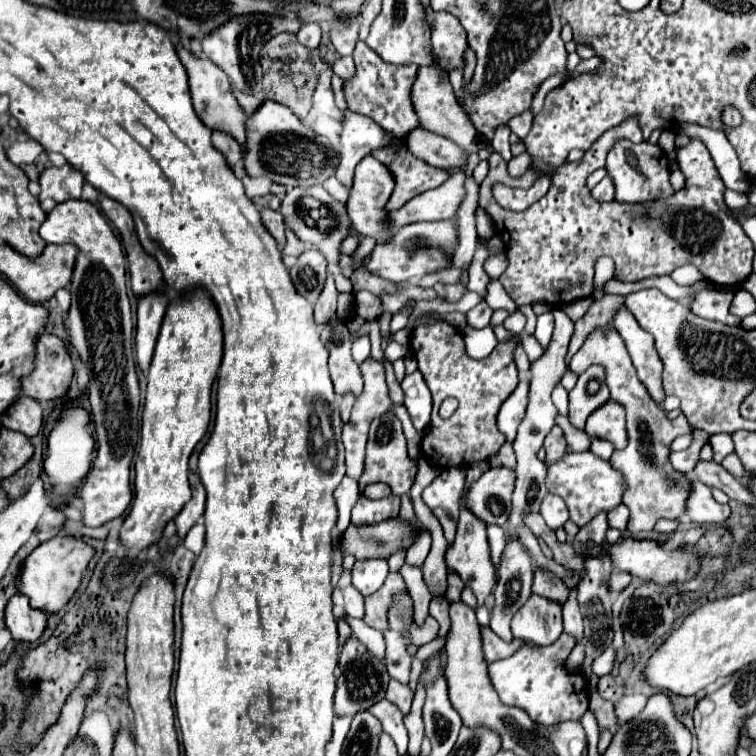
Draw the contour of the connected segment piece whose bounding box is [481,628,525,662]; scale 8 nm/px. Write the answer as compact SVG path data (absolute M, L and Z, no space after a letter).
M483 628L481 630L481 636L483 636L483 652L485 652L485 660L487 662L493 662L497 658L505 658L505 656L511 656L513 652L517 652L519 648L525 646L523 640L503 640L499 638L491 628Z

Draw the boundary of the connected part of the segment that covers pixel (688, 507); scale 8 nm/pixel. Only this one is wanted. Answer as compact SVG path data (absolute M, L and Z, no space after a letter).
M691 486L685 502L685 512L697 524L723 524L731 516L729 504L719 504L713 500L707 486Z

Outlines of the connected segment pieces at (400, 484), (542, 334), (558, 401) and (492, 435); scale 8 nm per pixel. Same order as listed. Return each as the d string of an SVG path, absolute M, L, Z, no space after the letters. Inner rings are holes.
M383 414L371 422L369 442L367 442L367 458L365 458L365 472L359 480L359 488L363 490L371 482L385 482L391 486L393 494L401 496L409 492L411 482L415 478L415 462L407 456L407 444L401 430L401 422L393 414Z
M545 312L537 318L537 330L535 330L535 338L541 342L543 348L547 348L547 342L551 340L551 332L553 332L553 314Z
M561 384L553 390L553 404L557 406L561 416L567 416L567 408L569 408L569 404L567 404L567 390Z
M425 316L423 322L413 328L411 348L415 358L419 358L419 370L433 394L431 428L423 436L423 454L439 468L467 466L469 462L495 456L505 442L503 434L499 434L495 426L495 416L499 406L517 386L517 366L513 362L515 344L499 342L487 358L475 362L467 356L461 334L449 322L435 316ZM445 398L459 400L455 414L447 420L439 416L439 406Z

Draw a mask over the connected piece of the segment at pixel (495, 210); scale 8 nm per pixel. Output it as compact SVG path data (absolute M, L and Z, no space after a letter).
M635 116L627 118L621 126L615 126L603 134L593 146L585 152L585 156L579 162L565 162L557 166L551 172L551 188L549 192L535 202L535 206L527 208L527 212L509 212L503 210L495 198L491 196L491 184L493 180L505 180L507 184L529 184L529 180L535 180L539 174L535 168L527 168L525 176L517 182L511 180L507 172L507 162L493 152L489 158L489 174L481 182L479 188L479 206L487 210L487 214L495 222L495 232L499 232L503 244L507 246L507 258L509 266L499 276L499 282L503 282L503 288L511 296L511 300L517 306L523 304L535 304L535 302L547 302L547 304L569 304L571 300L589 298L593 290L593 274L595 274L595 262L601 256L611 256L615 262L615 280L621 282L637 282L651 276L663 276L671 274L677 266L693 264L699 268L699 272L705 276L707 282L717 286L739 286L749 274L751 274L751 262L753 262L753 244L745 230L741 228L735 212L725 204L725 184L711 160L709 150L699 142L691 140L689 146L677 150L677 164L679 170L685 174L685 186L677 192L673 192L669 198L655 198L651 202L641 204L623 204L623 202L595 202L591 198L590 190L585 186L585 180L595 170L603 168L606 163L607 152L611 150L613 142L619 138L629 138L633 143L643 142L643 134L639 128L639 120Z

